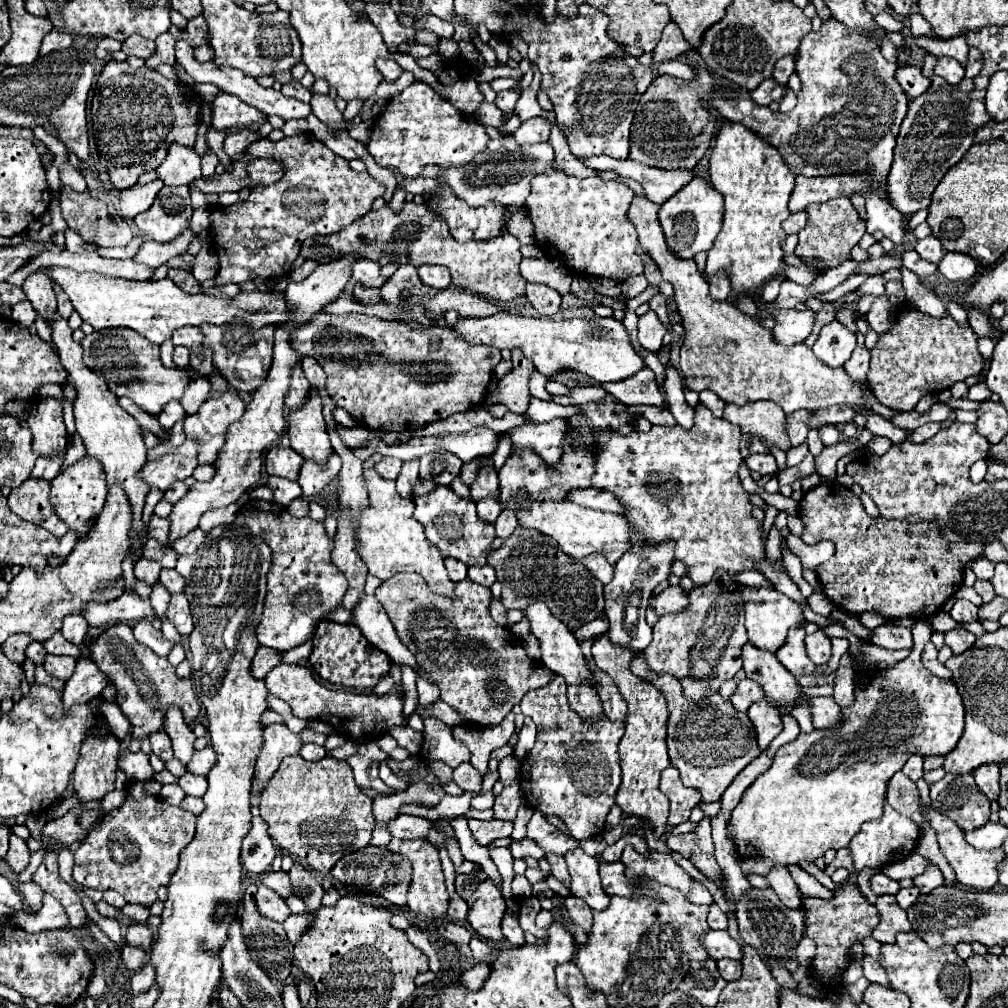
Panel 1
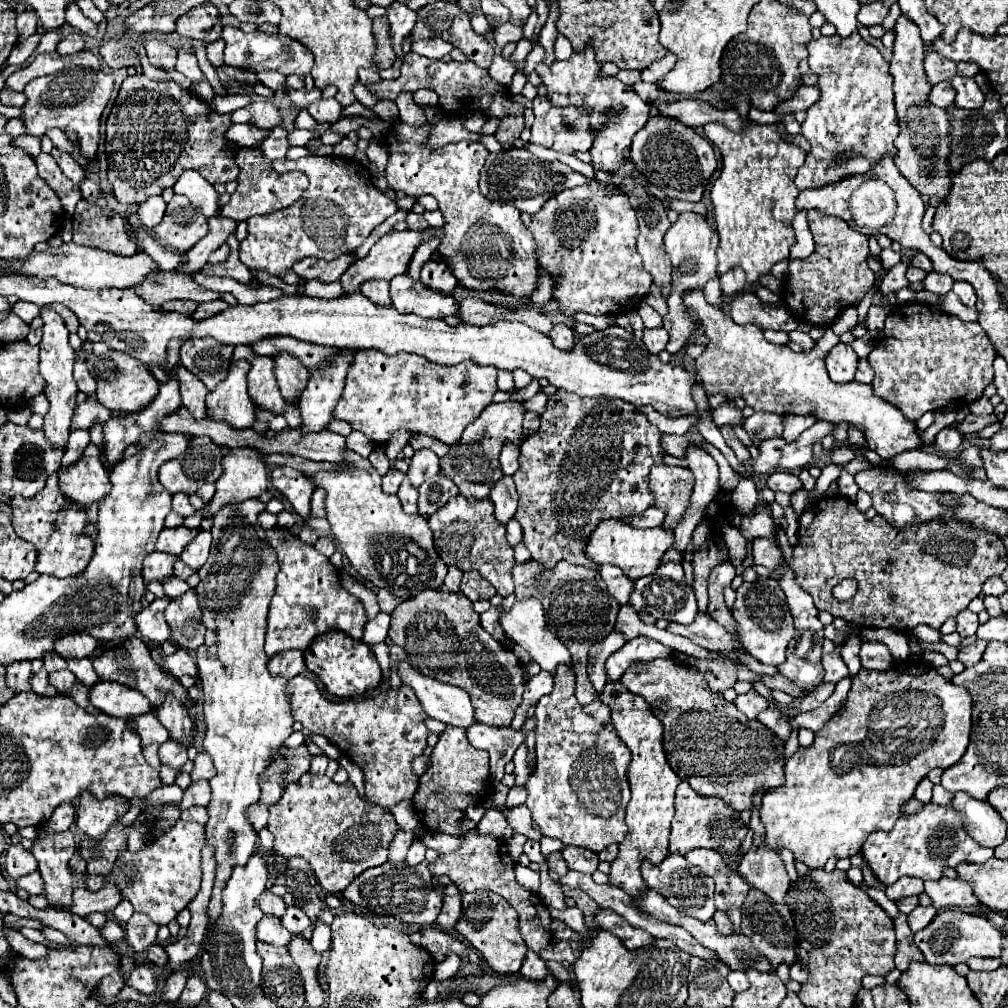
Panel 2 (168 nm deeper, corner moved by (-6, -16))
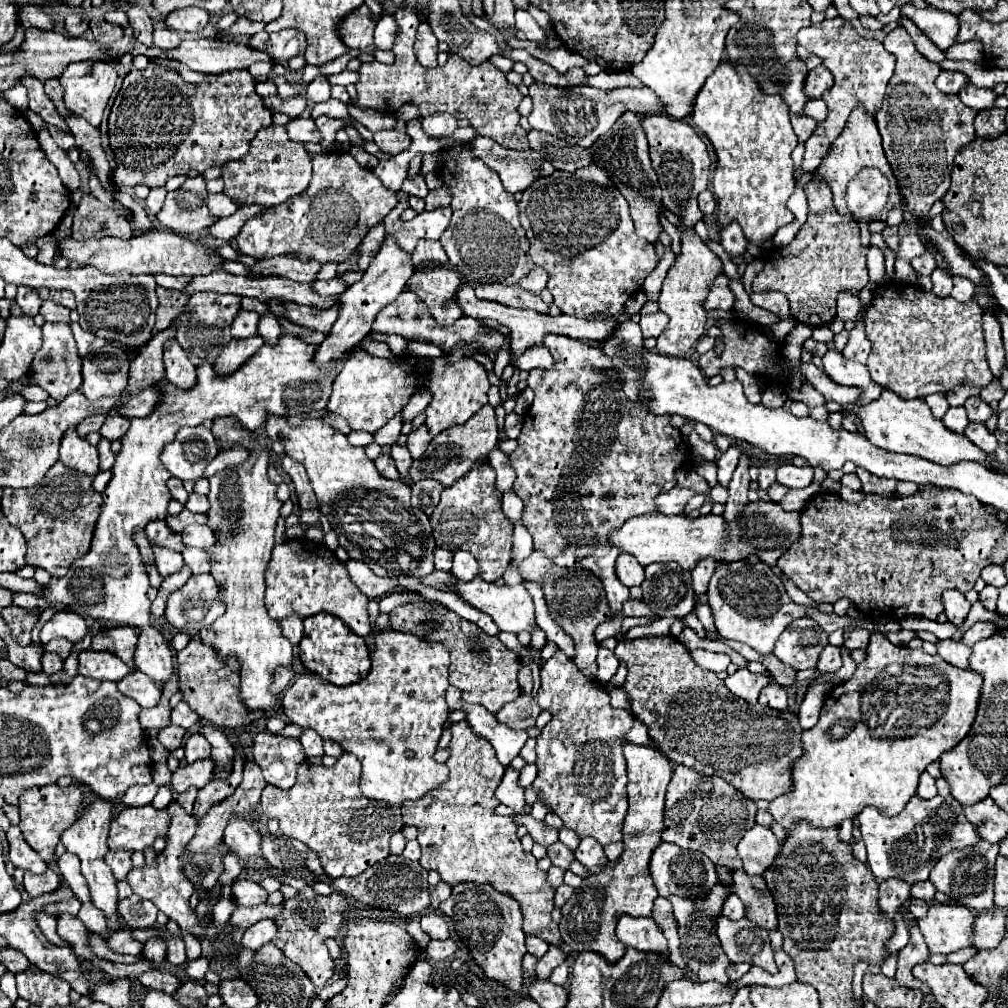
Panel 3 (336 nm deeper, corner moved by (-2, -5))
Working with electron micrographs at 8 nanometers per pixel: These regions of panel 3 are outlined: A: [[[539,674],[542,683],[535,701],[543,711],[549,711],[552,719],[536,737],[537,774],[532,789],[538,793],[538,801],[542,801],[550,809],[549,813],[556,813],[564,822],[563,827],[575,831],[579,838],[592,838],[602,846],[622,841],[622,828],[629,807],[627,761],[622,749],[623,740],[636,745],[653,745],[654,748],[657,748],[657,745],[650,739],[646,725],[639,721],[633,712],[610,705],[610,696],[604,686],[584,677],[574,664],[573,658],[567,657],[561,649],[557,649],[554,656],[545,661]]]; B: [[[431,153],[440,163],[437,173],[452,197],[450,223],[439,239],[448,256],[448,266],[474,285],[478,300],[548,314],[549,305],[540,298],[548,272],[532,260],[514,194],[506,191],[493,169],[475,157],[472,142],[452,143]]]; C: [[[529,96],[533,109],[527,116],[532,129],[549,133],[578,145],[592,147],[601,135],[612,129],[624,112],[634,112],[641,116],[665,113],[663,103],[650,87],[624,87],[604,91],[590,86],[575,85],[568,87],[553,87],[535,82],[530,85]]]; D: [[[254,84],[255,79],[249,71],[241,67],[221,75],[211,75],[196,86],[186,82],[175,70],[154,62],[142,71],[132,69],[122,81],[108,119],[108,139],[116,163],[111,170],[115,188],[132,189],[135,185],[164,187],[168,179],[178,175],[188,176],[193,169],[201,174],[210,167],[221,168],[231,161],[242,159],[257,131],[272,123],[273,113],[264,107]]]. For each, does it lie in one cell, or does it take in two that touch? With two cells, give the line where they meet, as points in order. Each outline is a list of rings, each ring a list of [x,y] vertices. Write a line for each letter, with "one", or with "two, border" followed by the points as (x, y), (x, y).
A: one
B: two, border (474, 285), (498, 282), (506, 285), (517, 285), (532, 293), (539, 294)
C: one
D: one

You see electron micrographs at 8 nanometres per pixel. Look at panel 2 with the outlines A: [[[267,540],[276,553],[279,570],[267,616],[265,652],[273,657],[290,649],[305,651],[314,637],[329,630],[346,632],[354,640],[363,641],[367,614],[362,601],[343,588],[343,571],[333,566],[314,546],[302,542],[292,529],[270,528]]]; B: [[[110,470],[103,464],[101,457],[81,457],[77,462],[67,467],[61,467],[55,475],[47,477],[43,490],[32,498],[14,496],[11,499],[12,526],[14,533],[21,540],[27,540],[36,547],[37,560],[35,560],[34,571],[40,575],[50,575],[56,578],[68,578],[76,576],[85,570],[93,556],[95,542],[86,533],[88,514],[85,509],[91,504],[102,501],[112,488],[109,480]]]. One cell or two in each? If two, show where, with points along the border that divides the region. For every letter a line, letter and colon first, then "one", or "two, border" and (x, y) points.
A: one
B: two, border (56, 474), (60, 490), (85, 508)

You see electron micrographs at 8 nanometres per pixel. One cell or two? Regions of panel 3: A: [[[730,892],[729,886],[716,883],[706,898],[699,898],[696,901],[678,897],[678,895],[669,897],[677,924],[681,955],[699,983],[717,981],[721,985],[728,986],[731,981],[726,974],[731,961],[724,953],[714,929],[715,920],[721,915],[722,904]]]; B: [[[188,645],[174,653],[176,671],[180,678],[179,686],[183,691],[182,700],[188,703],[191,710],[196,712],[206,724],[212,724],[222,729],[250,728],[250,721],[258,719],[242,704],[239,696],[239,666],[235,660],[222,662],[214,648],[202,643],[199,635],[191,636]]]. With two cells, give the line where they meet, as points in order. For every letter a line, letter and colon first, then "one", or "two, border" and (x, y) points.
A: one
B: one

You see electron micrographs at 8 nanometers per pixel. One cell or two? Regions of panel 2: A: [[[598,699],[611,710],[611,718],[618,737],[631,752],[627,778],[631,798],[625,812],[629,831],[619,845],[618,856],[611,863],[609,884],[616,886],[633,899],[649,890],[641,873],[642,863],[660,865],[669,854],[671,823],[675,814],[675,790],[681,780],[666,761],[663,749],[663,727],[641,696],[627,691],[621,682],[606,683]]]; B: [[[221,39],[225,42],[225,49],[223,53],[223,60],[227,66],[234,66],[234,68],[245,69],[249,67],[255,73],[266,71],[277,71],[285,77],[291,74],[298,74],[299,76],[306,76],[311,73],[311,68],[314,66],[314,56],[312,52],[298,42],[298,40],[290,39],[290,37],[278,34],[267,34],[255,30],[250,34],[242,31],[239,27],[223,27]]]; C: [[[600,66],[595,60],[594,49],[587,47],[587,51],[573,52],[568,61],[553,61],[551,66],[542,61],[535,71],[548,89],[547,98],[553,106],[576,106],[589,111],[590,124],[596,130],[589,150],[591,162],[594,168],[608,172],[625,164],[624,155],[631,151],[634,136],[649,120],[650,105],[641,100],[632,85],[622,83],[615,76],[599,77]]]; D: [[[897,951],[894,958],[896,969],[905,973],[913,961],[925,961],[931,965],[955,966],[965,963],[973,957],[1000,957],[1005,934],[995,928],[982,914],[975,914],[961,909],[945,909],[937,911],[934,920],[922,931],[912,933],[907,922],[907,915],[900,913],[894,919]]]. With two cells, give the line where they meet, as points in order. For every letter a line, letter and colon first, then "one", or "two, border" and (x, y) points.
A: one
B: one
C: one
D: two, border (915, 933), (913, 936), (914, 944), (920, 950), (925, 960)

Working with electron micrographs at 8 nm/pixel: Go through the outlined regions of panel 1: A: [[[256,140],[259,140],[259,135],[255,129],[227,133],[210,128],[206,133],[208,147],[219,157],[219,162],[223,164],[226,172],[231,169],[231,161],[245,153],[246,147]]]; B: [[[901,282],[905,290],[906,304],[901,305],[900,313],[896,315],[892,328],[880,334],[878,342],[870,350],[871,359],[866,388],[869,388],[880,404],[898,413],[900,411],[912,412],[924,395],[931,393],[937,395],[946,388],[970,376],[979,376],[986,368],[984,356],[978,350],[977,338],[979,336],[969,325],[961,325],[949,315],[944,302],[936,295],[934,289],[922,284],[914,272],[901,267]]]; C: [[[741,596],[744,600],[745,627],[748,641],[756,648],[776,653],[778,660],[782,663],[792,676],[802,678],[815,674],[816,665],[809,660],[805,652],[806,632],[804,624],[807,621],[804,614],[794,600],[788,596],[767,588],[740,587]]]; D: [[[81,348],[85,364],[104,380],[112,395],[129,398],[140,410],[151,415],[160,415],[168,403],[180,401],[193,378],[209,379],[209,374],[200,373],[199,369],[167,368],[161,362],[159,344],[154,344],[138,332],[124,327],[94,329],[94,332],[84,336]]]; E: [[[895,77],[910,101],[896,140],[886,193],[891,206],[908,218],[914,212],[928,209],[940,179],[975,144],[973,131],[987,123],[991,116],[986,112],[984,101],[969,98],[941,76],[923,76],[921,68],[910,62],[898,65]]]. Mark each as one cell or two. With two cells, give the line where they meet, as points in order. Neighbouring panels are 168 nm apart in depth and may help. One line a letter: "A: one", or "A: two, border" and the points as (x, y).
A: two, border (227, 133), (222, 145), (223, 151), (231, 160)
B: two, border (906, 304), (908, 303), (924, 313), (937, 317), (949, 315)
C: two, border (803, 625), (799, 624), (793, 627), (787, 633), (782, 646), (775, 652)
D: one
E: two, border (931, 78), (928, 87), (920, 95), (910, 100)

